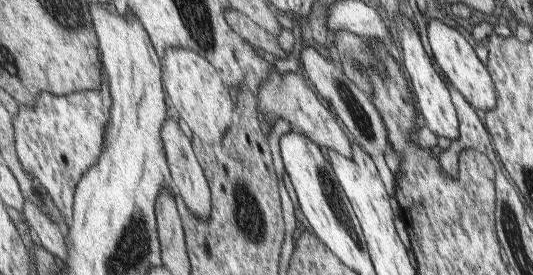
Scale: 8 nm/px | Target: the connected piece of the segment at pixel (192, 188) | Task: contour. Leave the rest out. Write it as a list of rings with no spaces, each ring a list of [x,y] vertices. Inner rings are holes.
[[[167,119],[162,130],[163,142],[166,145],[166,152],[170,162],[170,171],[172,172],[176,194],[181,194],[185,204],[191,208],[191,212],[200,219],[207,220],[212,215],[212,190],[206,177],[204,168],[199,162],[198,156],[194,151],[193,140],[185,136],[178,122]]]

